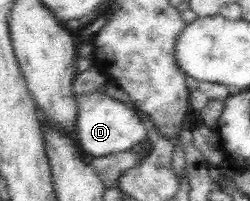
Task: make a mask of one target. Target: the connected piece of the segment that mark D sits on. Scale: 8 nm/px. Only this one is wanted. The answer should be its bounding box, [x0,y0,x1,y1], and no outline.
[77,91,147,158]

